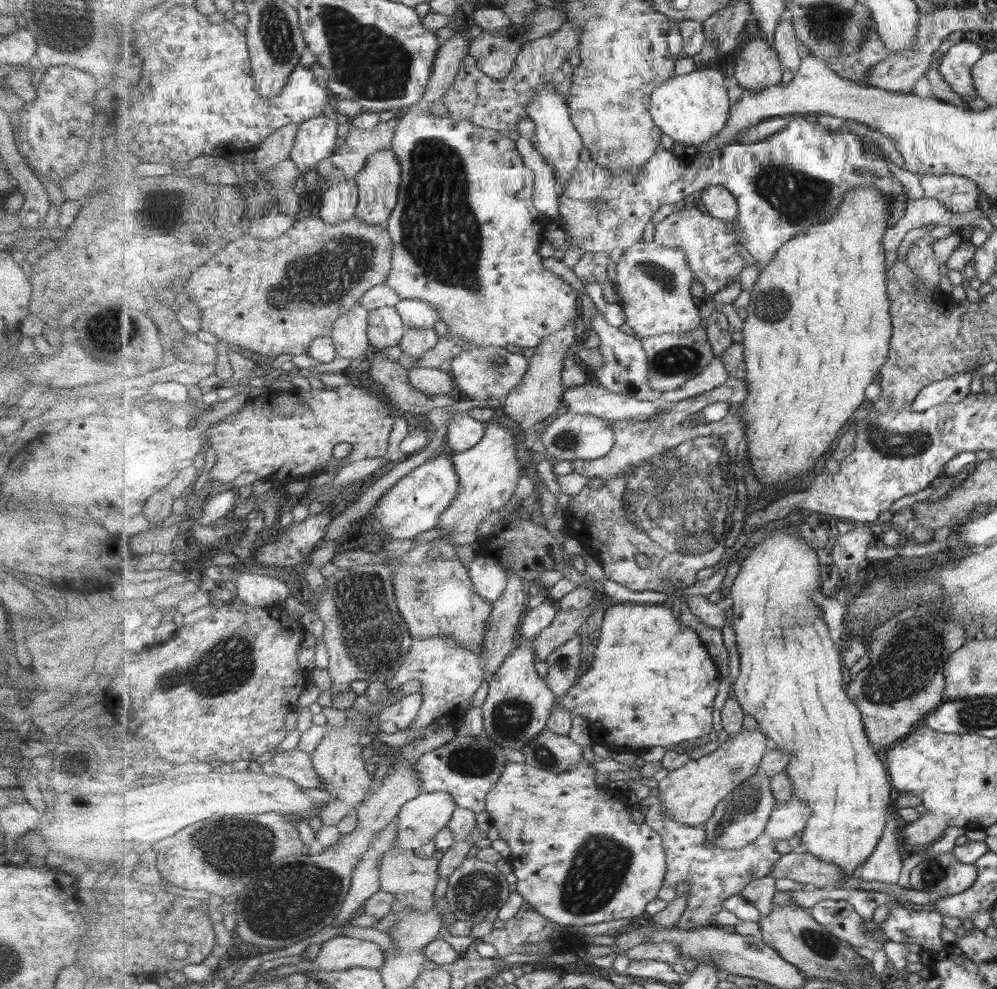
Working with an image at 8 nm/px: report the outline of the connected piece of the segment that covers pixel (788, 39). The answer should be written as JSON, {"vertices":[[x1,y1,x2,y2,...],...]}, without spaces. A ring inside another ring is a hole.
{"vertices":[[788,11,781,16,779,27,775,31,775,50,779,53,784,69,796,75,803,62,801,53,804,44,797,36,797,29,793,25,792,16]]}

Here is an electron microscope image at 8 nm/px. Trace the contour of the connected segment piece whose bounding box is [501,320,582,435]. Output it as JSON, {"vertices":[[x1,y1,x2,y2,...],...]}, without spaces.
{"vertices":[[573,320,561,331,553,332,545,337,539,346,535,347,535,354,529,359,529,370,524,374,523,382,513,389,507,400,501,405,503,412,520,425,522,435,533,432,533,426,551,416,562,404,562,396,567,386,561,382,561,372,564,369,565,355,569,348,579,343,577,335,581,330,579,320]]}

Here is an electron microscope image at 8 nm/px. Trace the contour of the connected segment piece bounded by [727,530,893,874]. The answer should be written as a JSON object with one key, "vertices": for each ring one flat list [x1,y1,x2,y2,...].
{"vertices":[[777,530,773,532,769,538,759,541,749,552,748,556,743,560,740,571,733,580,728,596,733,600,732,602,732,628,735,630,736,648,738,650,740,659,740,674,734,683,734,694,736,700,741,704,745,714,750,714,755,718,760,730,765,733,765,736,775,741,775,748,779,751,785,751,791,755,791,762,787,764,787,773,793,779,795,785,795,794,793,797,801,797,801,799,809,803,811,807,812,816,810,822,806,824,805,830,802,832,800,843,806,846,806,851,812,855,819,857,819,859,833,863,841,867,841,871,847,874,853,874,857,870,859,864,865,864,865,861,871,857,871,854,877,849,881,836,885,833,887,827,887,813,889,813,889,802,891,798,891,780,885,768,885,762,877,756,877,752,873,750,875,745,869,740,866,732,862,712,853,703,852,698,848,695,845,676,843,676,843,661,844,656,839,646,835,644,835,640,829,636,829,628,823,620,823,610,815,600,815,594,822,592,827,594,826,590,821,587,821,573,823,573,823,566,819,560,819,554,813,550,813,546,801,538,801,536,791,536,787,530]]}

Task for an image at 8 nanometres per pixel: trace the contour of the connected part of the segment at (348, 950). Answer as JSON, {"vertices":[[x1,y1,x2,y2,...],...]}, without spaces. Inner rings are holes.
{"vertices":[[335,936,325,941,314,959,304,961,302,968,308,971,341,971,351,968,380,969,385,952,375,942]]}

